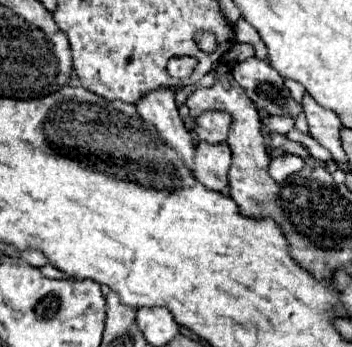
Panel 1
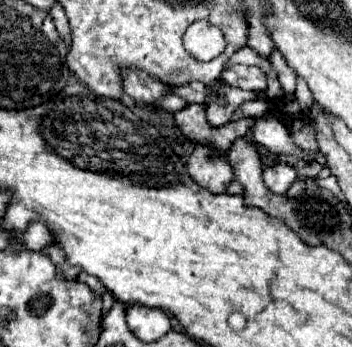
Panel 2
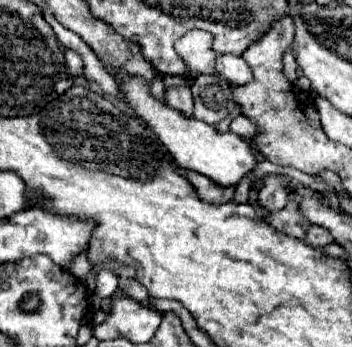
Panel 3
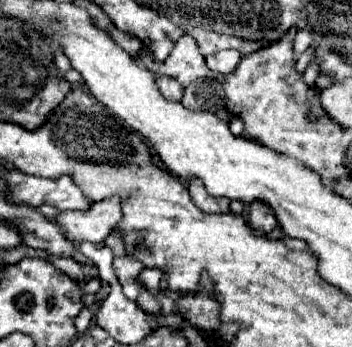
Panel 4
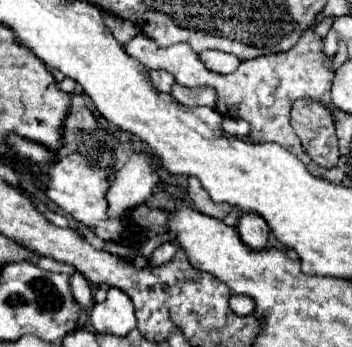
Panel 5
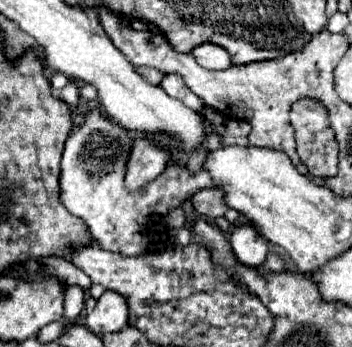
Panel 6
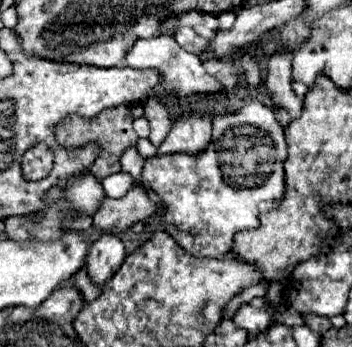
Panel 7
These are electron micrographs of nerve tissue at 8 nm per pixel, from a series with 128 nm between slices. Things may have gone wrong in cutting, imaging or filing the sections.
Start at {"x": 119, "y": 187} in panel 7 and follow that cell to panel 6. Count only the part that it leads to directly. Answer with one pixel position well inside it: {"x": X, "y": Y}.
{"x": 93, "y": 165}

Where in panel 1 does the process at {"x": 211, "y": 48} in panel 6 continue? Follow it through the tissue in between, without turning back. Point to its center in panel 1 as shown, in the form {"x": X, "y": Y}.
{"x": 267, "y": 89}

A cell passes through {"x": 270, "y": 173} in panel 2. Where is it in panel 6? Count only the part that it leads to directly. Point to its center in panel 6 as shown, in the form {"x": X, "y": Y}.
{"x": 251, "y": 249}

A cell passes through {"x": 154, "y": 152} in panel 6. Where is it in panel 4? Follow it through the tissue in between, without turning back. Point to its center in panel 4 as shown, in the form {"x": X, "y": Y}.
{"x": 103, "y": 218}

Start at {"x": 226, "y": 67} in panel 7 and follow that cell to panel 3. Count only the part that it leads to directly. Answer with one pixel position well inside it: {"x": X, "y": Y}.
{"x": 181, "y": 99}

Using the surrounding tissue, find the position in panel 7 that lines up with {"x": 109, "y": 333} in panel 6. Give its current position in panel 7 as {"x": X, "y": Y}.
{"x": 242, "y": 333}

